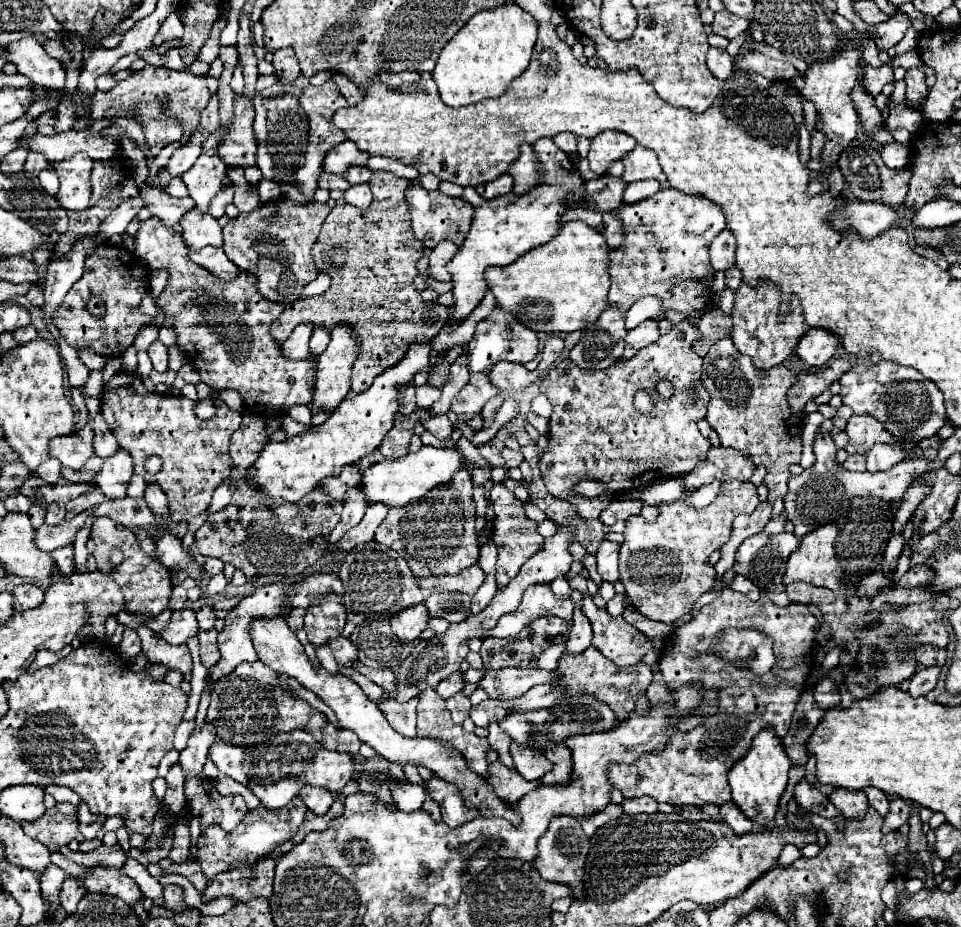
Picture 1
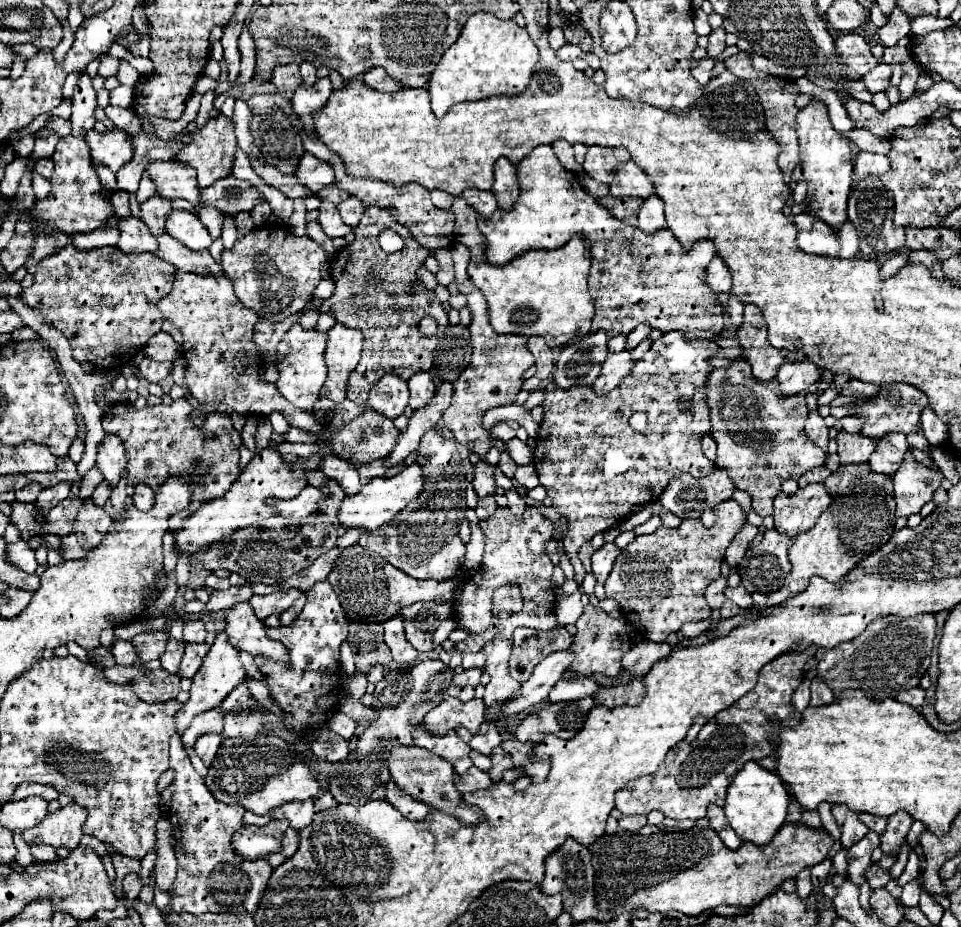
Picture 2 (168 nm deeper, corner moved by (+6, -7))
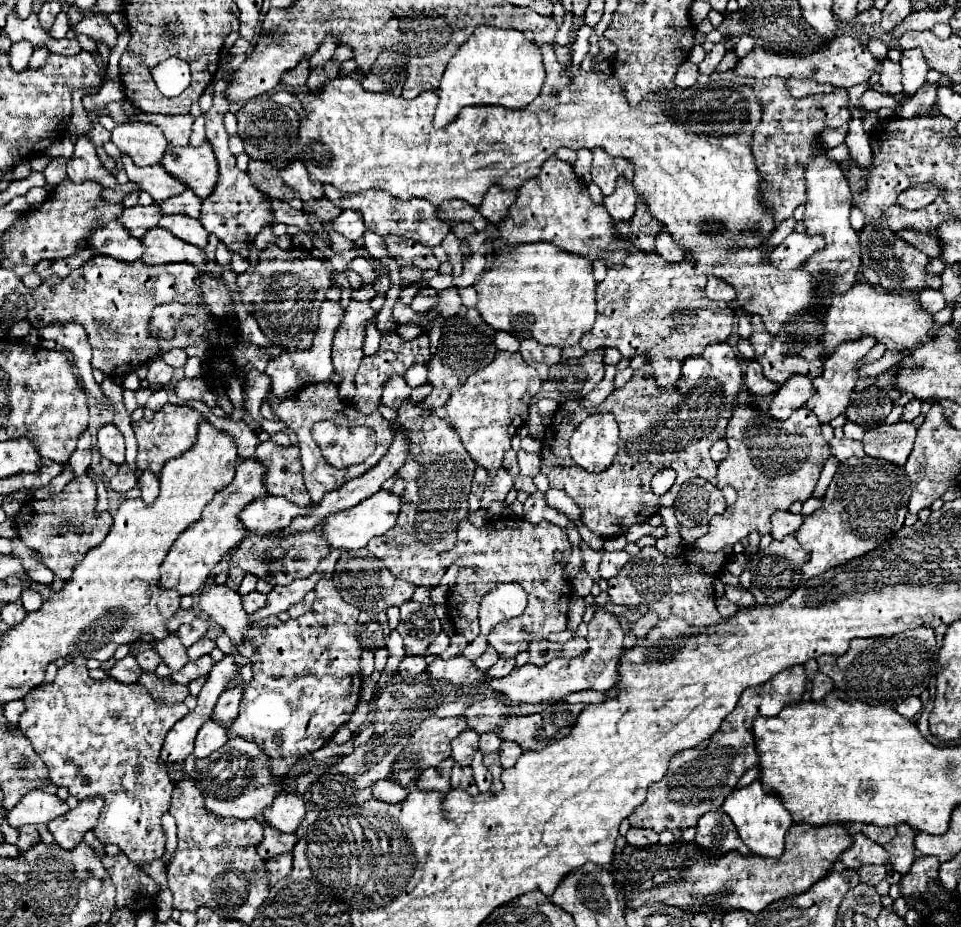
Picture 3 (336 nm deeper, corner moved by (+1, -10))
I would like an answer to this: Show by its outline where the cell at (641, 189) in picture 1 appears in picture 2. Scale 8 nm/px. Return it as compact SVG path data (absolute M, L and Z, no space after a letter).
M649 196L643 200L641 210L639 210L639 228L643 232L653 232L653 230L663 230L667 228L665 224L665 214L663 214L663 202L659 202L659 198Z

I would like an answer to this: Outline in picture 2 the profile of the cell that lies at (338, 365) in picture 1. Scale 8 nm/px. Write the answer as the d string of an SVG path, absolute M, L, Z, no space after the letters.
M335 324L329 330L325 350L325 364L329 368L329 374L321 390L321 398L329 398L335 404L341 404L345 400L345 384L351 370L355 370L361 358L361 346L363 334L359 334L359 330L347 328L345 324Z

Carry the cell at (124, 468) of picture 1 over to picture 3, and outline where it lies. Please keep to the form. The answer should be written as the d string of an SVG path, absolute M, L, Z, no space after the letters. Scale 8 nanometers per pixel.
M114 423L98 429L98 451L116 465L124 463L124 437Z

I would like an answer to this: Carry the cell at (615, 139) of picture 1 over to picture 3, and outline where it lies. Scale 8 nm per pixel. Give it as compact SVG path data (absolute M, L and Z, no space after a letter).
M594 149L592 161L592 181L602 189L604 195L610 195L616 189L616 181L620 175L632 179L632 165L626 159L612 157L604 149Z

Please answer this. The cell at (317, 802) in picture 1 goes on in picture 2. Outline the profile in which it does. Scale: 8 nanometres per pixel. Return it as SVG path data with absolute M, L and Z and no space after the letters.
M305 800L305 802L287 802L281 808L275 808L271 812L273 820L289 820L293 830L303 830L305 826L311 824L313 820L313 800Z

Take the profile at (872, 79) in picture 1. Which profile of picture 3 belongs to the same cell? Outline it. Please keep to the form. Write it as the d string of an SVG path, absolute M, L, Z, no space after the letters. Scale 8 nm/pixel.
M886 59L882 63L882 73L880 73L880 85L886 93L892 95L900 95L902 93L902 81L900 81L900 65L892 63L890 59Z

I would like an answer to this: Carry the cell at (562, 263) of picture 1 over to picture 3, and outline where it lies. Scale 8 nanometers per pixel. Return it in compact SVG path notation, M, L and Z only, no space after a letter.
M550 243L518 245L512 253L487 253L486 267L474 283L482 319L514 335L518 341L536 339L542 345L576 345L596 319L592 261L576 253L564 253Z

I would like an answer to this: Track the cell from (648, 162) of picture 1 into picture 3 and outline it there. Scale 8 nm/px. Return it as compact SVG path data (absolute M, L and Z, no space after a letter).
M622 179L616 191L604 199L604 207L614 221L628 221L636 211L636 193L632 183Z

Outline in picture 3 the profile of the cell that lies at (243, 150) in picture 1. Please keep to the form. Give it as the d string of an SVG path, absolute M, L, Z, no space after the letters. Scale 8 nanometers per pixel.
M208 141L200 147L168 147L160 163L170 175L184 181L202 199L216 187L216 157Z

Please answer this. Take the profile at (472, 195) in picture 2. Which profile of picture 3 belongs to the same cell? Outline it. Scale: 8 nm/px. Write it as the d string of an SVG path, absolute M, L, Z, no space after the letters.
M450 199L450 201L440 203L438 205L438 217L442 221L468 221L474 225L476 231L486 231L486 227L488 227L484 217L480 217L478 207L472 207L460 199Z

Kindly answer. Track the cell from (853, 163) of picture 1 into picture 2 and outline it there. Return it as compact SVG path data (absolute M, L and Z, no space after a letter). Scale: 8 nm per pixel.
M853 190L849 196L849 222L859 234L859 254L863 258L879 258L895 254L905 246L905 230L893 226L893 194L887 190Z

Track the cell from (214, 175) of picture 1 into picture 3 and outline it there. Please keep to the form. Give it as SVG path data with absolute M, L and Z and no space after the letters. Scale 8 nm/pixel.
M128 155L122 157L122 165L126 169L126 175L130 181L138 183L142 191L150 193L156 203L166 201L168 197L180 195L188 187L180 183L178 177L172 177L160 163L158 165L148 165L148 167L136 167Z

